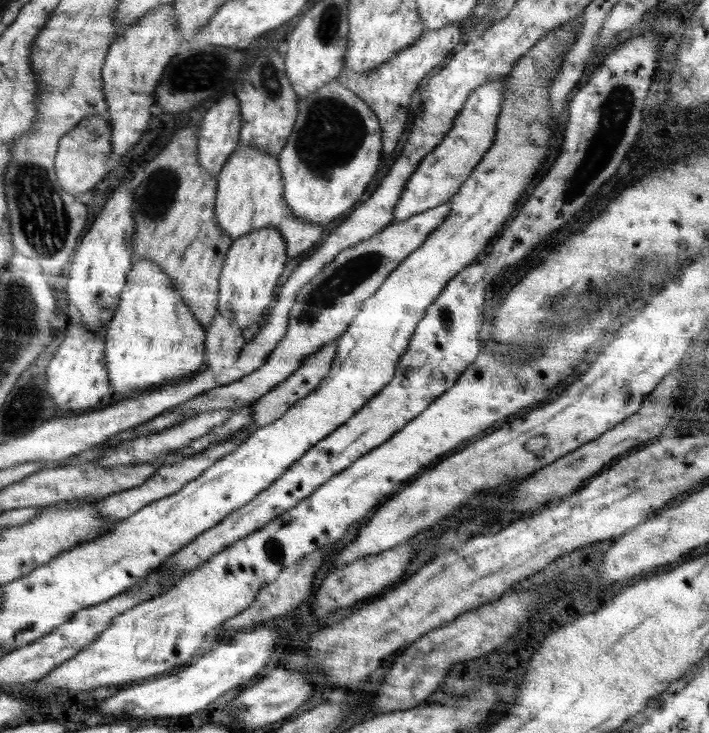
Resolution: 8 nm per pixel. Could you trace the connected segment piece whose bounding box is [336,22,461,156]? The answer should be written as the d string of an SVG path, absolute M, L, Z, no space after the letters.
M458 22L450 24L435 32L423 32L412 46L400 50L388 62L384 62L382 66L378 66L374 70L368 70L368 72L343 70L337 76L336 79L342 86L346 86L351 93L358 94L358 98L362 98L374 112L375 118L382 128L382 155L386 156L396 148L396 143L400 140L400 136L408 124L410 98L414 94L414 90L426 78L426 74L446 63L452 50L461 42L458 24Z

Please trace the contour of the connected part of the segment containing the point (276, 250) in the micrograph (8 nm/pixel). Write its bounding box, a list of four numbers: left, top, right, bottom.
[217,226,287,331]

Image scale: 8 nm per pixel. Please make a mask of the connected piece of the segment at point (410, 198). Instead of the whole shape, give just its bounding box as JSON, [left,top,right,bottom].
[392,78,502,223]

